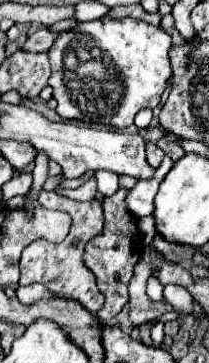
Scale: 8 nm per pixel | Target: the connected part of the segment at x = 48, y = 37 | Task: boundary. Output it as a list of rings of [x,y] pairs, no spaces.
[[[43,27],[43,29],[39,29],[37,33],[33,33],[33,35],[25,41],[23,49],[35,51],[35,53],[39,53],[39,51],[49,51],[51,45],[55,43],[55,37],[59,37],[59,33],[51,31],[49,27]]]

